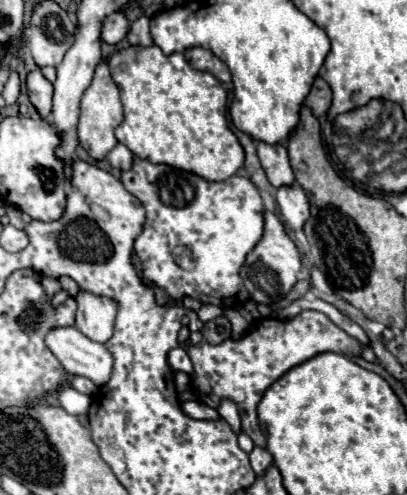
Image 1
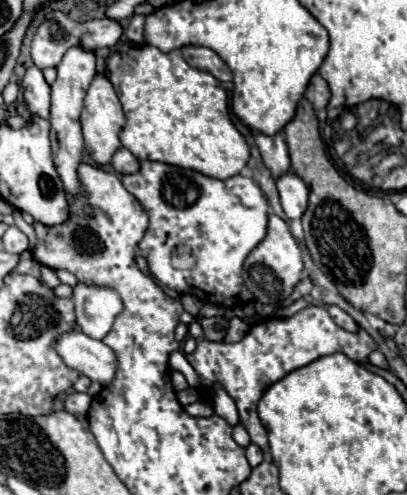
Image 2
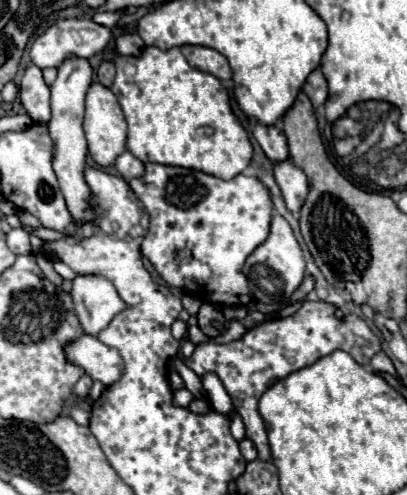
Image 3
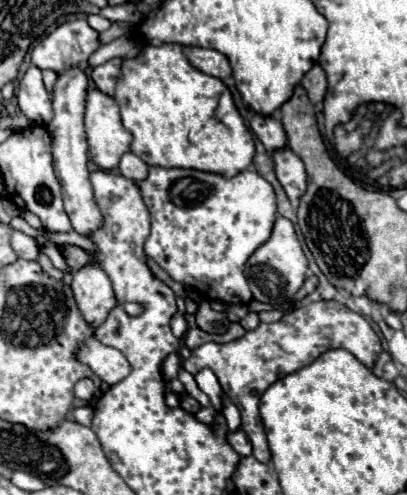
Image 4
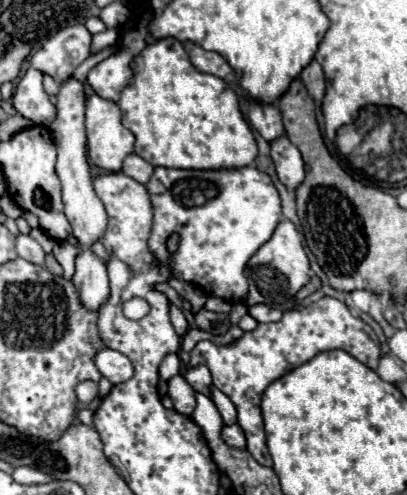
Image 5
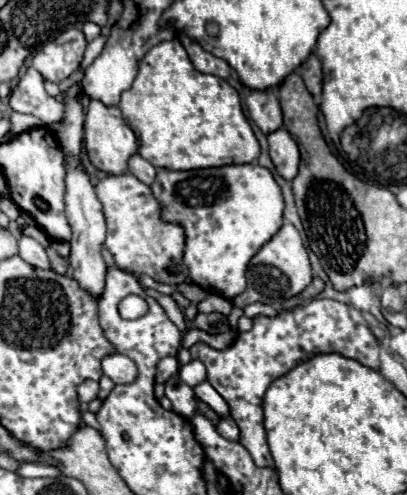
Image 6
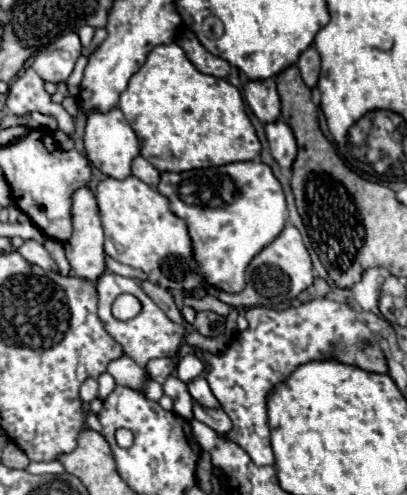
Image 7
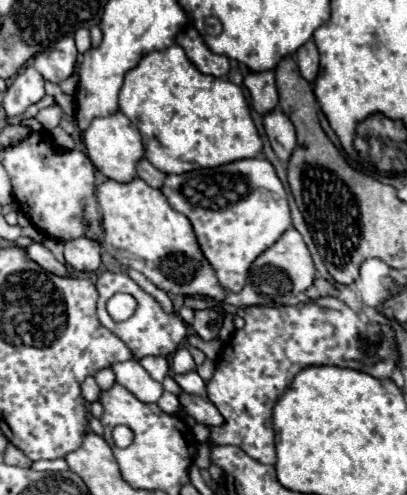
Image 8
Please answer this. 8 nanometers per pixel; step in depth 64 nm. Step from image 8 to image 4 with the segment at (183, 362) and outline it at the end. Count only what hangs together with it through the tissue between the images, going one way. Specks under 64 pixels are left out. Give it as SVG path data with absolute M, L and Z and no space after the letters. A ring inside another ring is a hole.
M200 370L196 376L196 382L198 382L198 386L200 386L200 390L204 392L204 394L208 394L208 398L210 398L210 404L220 412L222 410L222 402L224 402L224 390L220 388L220 382L216 380L216 374L212 372L212 370Z

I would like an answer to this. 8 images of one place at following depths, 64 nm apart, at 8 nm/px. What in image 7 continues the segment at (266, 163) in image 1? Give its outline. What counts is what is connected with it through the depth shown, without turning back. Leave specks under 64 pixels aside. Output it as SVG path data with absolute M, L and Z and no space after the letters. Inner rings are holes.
M274 78L262 82L246 82L244 98L262 124L272 124L280 118L280 98Z

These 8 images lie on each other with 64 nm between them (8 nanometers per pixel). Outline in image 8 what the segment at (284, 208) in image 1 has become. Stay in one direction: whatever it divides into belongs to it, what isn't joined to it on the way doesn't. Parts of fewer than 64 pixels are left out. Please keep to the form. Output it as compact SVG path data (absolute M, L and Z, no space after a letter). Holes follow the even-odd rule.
M272 112L264 116L264 130L266 136L270 140L272 150L276 152L276 156L282 162L288 162L294 148L296 148L296 134L294 134L294 126L288 120L288 116L284 116L282 112Z

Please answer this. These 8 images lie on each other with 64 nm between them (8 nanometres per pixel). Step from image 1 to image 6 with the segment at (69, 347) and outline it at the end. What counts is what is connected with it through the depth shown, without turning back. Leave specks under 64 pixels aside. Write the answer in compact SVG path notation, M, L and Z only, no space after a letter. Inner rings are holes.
M120 352L104 356L104 360L102 360L102 372L114 384L128 384L128 382L132 382L138 376L136 364L128 356L124 356Z

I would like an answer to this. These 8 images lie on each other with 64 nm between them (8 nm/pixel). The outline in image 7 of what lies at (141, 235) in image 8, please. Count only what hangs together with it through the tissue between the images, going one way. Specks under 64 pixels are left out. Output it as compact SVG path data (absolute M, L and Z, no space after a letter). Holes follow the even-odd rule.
M128 176L124 180L102 180L96 188L96 200L100 206L102 226L106 230L108 256L122 264L144 270L150 282L168 290L190 292L204 286L200 276L196 274L196 262L192 260L186 224L170 212L168 200L162 194L158 194L154 188L150 188L136 176Z

